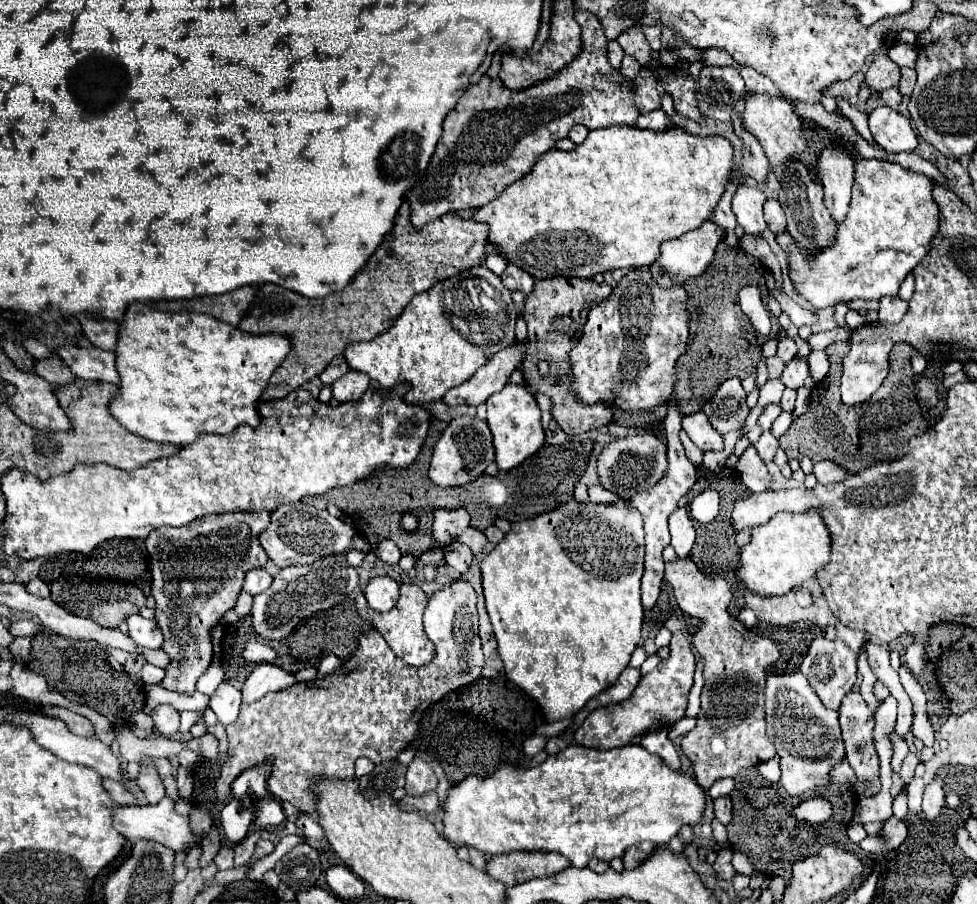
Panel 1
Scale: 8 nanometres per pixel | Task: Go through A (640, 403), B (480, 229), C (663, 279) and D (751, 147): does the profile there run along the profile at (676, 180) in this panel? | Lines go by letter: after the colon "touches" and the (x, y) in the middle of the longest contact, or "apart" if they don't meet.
A: touches (639, 268)
B: touches (487, 233)
C: touches (672, 238)
D: touches (731, 172)

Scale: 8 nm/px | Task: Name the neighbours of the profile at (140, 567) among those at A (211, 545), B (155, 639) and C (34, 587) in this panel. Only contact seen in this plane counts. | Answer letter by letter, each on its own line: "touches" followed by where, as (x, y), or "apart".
A: touches (150, 565)
B: touches (129, 616)
C: touches (47, 585)

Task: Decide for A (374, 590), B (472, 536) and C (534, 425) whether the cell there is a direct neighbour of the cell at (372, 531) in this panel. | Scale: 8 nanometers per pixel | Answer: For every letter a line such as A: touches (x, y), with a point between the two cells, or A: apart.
A: apart
B: touches (453, 509)
C: touches (522, 462)

